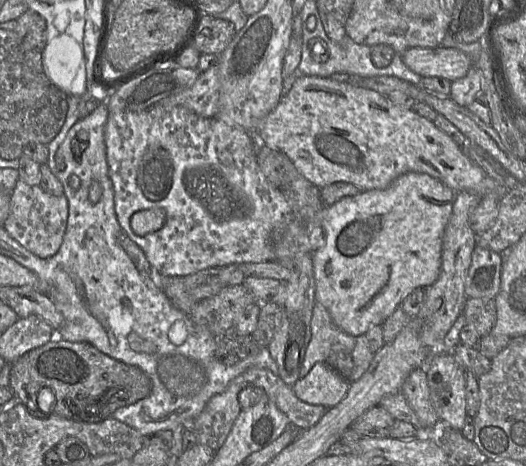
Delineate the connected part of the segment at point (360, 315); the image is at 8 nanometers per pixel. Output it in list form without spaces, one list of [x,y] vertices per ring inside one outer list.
[[[410,172],[399,176],[386,189],[361,191],[357,195],[343,197],[336,203],[325,206],[323,211],[325,244],[312,253],[315,300],[327,309],[334,324],[339,329],[352,336],[364,335],[371,327],[383,325],[413,290],[426,288],[437,281],[441,273],[443,236],[452,215],[455,198],[456,192],[441,181],[428,174]]]

